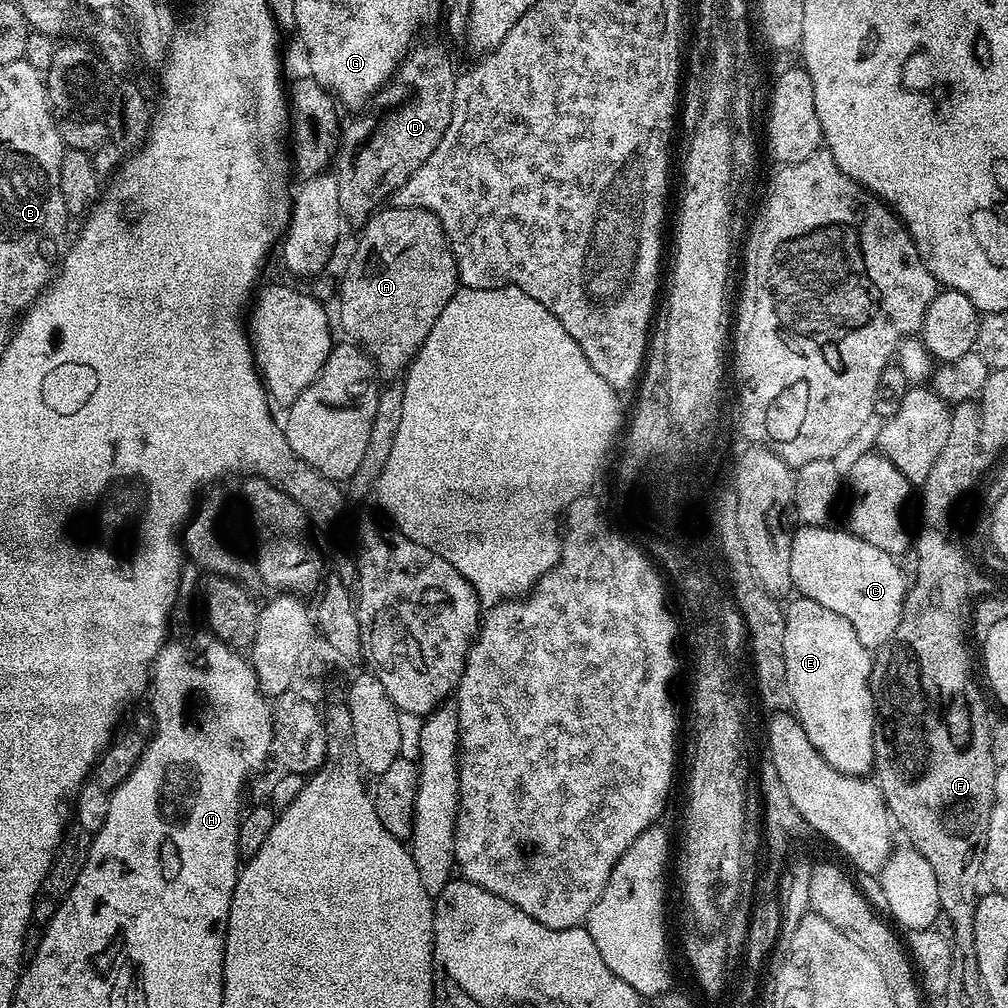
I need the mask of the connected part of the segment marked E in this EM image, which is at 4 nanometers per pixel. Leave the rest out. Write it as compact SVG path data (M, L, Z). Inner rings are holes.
M805 596L796 598L792 605L787 605L784 621L786 678L792 695L791 707L796 719L806 730L806 738L814 742L818 754L822 754L822 758L826 758L826 762L830 762L834 770L845 772L848 776L867 777L872 772L872 743L876 740L878 731L878 717L870 683L873 653L866 646L862 646L854 626L846 622L846 618L842 618L842 614L834 614L834 610L826 610L822 602L814 602Z

